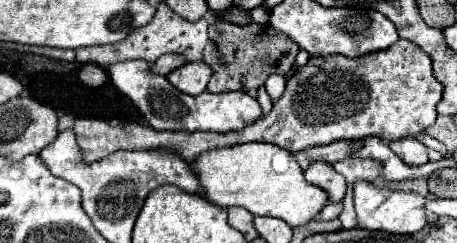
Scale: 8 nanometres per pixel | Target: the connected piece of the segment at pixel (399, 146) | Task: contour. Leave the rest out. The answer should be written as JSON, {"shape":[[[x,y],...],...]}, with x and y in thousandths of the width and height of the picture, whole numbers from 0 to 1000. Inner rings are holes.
{"shape":[[[882,568],[882,576],[856,584],[851,601],[895,683],[926,683],[939,658],[934,601],[926,584],[917,584],[912,568]]]}

